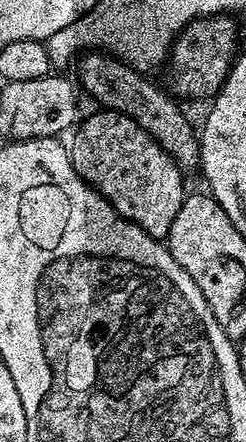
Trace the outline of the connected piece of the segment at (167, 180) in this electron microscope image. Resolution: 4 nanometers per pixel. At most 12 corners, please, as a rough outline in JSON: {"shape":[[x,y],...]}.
{"shape":[[103,109],[71,165],[125,220],[166,238],[184,170],[133,119]]}

